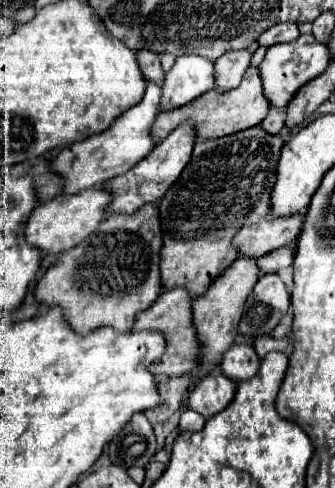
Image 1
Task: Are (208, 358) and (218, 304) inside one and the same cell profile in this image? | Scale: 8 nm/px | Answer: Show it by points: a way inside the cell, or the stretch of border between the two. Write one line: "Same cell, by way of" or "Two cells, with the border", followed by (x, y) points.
Same cell, by way of (210, 331)

